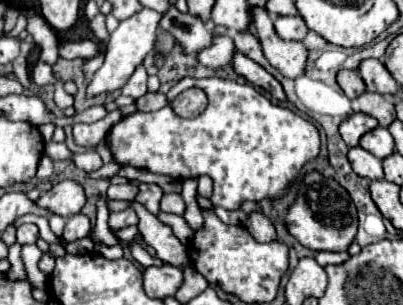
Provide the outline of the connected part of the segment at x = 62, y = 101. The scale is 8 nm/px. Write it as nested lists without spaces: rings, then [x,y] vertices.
[[[61,82],[55,84],[55,104],[57,104],[57,108],[61,108],[61,110],[65,110],[67,106],[73,106],[73,96],[69,96],[69,94],[63,90],[63,84],[61,84]]]

